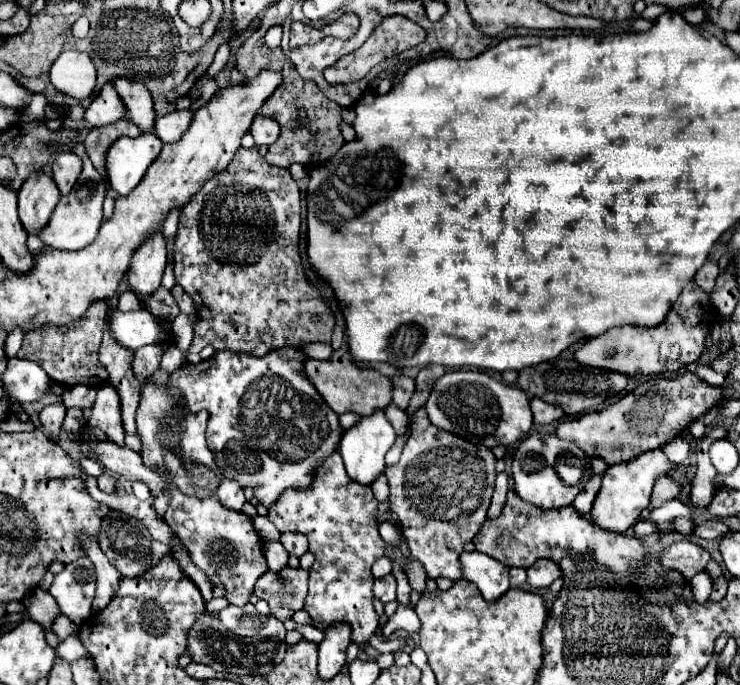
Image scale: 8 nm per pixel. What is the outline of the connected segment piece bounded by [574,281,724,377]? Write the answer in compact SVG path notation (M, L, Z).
M690 281L680 293L676 305L656 329L642 329L636 325L608 329L606 333L592 337L584 345L580 345L574 357L582 365L618 371L628 377L674 373L678 369L688 367L690 363L698 363L698 359L706 351L706 339L710 335L712 325L722 321L724 317L714 309L710 293L704 293L696 285L696 281Z

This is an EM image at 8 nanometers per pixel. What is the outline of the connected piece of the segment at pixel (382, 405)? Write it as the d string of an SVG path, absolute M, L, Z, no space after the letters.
M346 343L332 353L330 359L318 361L318 359L306 359L306 375L316 383L316 389L320 395L324 395L324 401L338 413L358 413L362 417L372 415L378 409L386 409L392 403L392 381L378 373L376 369L360 369L356 367L350 357L348 357L348 347Z

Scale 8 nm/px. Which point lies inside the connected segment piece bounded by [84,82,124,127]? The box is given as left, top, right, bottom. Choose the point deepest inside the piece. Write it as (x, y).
(107, 107)

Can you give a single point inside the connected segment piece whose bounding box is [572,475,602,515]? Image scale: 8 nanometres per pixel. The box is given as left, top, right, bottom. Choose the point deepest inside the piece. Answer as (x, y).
(583, 502)

